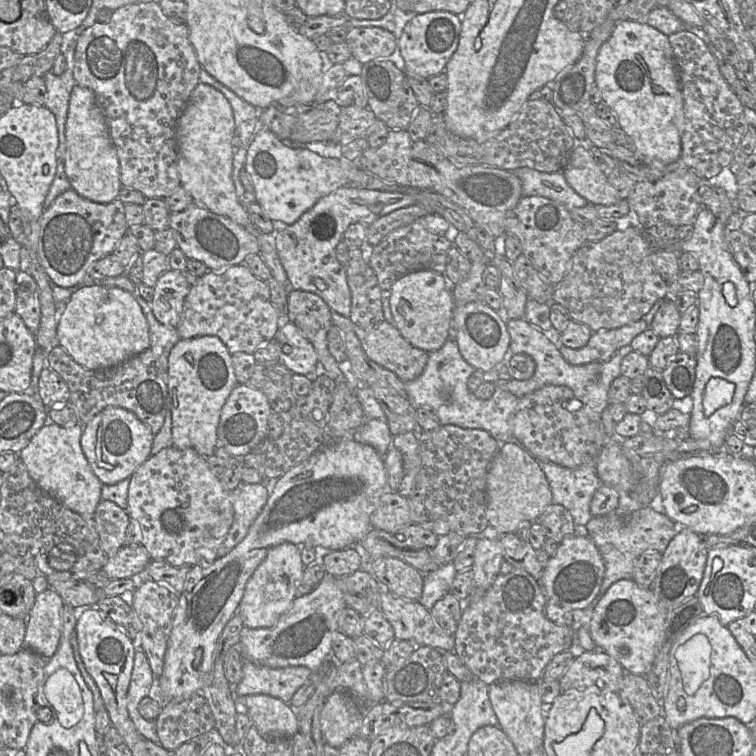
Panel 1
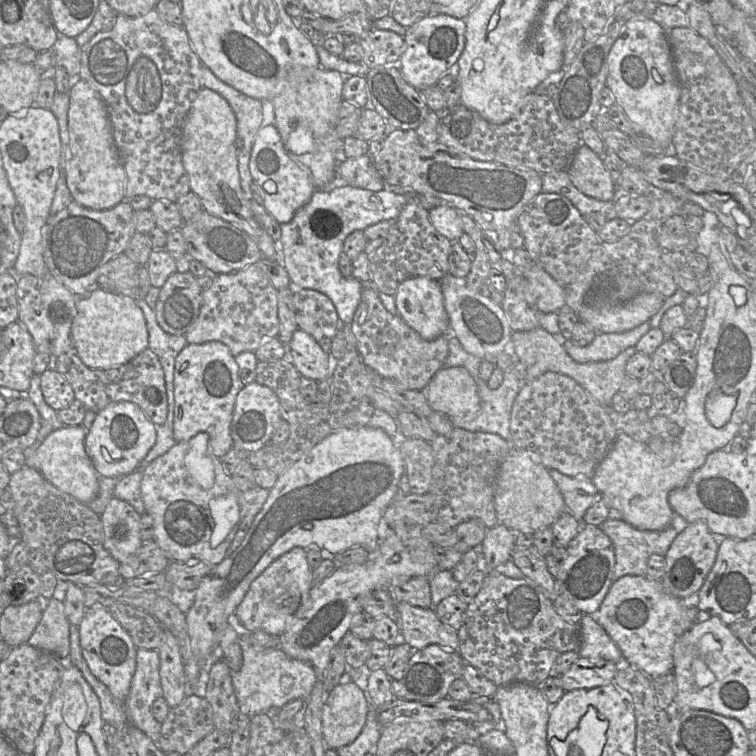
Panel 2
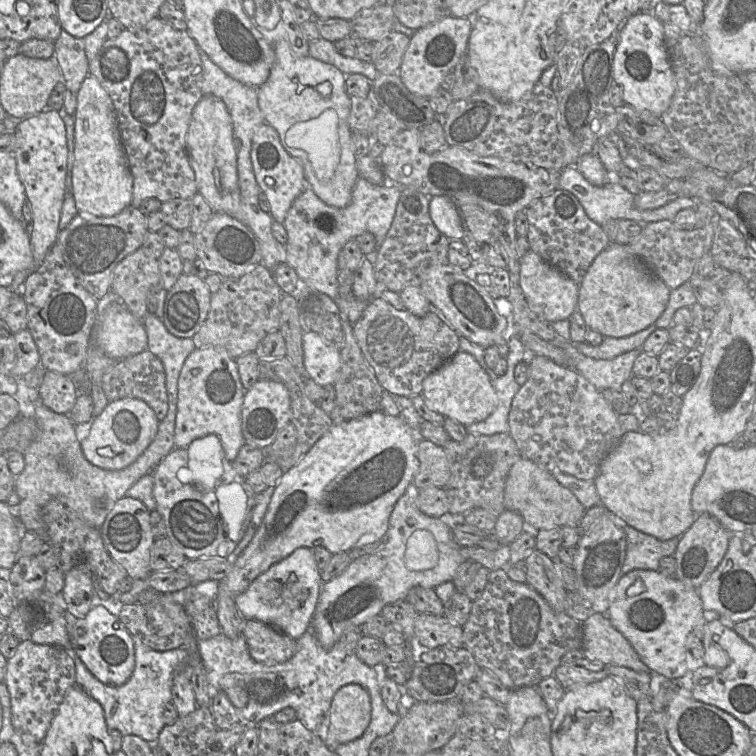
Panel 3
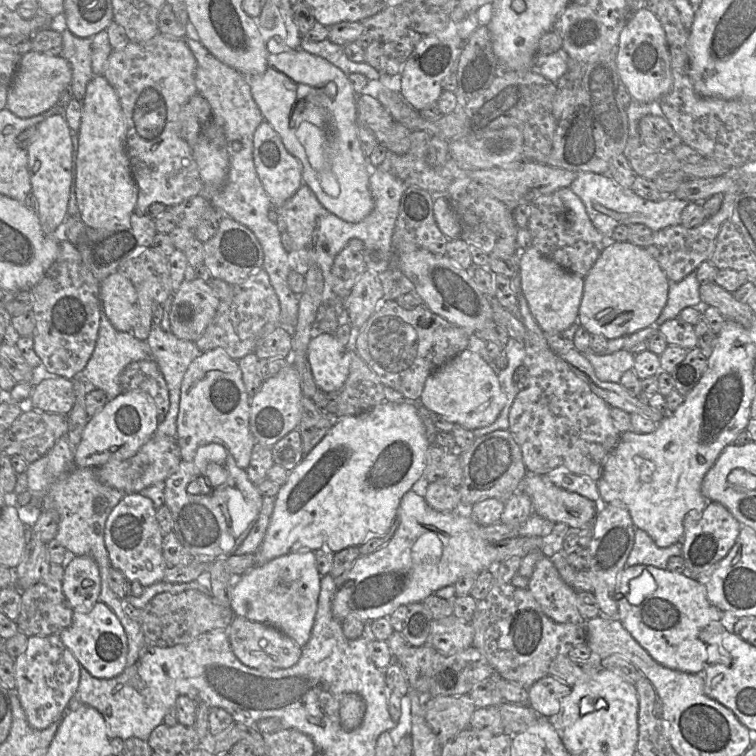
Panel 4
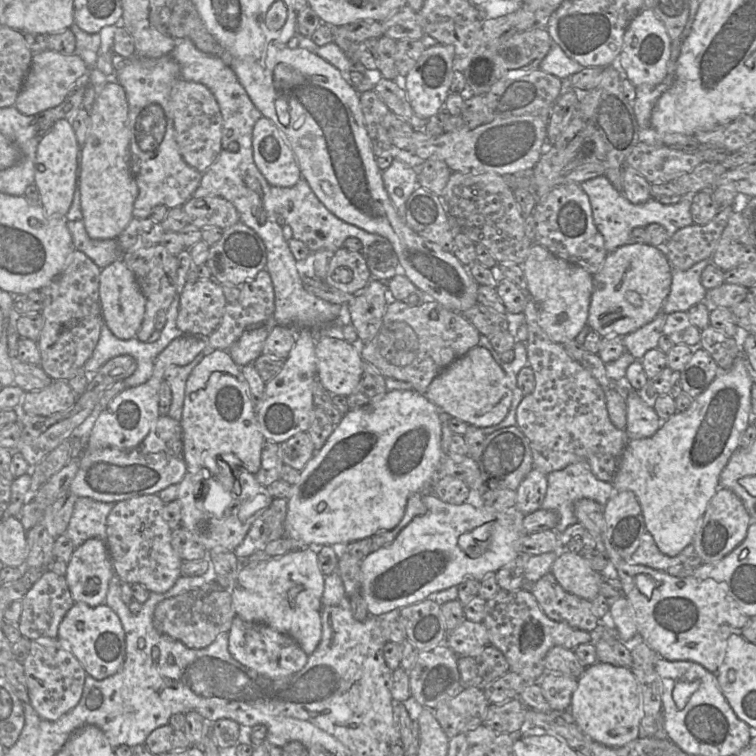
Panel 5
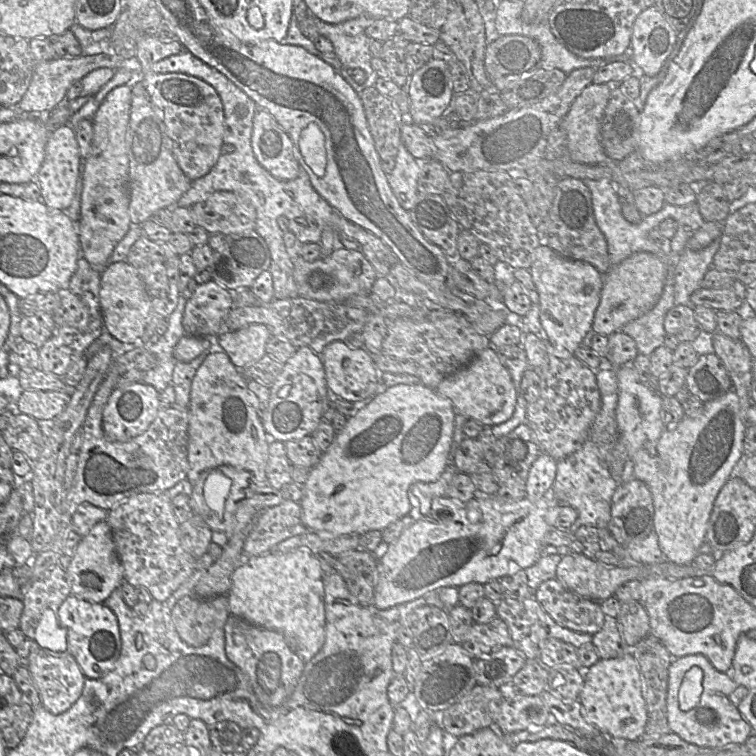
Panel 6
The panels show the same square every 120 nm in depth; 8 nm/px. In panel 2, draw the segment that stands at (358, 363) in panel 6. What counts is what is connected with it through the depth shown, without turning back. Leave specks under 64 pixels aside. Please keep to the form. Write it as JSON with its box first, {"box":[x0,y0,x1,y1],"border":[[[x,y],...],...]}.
{"box":[286,329,332,381],"border":[[[297,329],[286,346],[286,358],[296,367],[302,377],[320,381],[332,377],[332,359],[316,340],[301,329]]]}

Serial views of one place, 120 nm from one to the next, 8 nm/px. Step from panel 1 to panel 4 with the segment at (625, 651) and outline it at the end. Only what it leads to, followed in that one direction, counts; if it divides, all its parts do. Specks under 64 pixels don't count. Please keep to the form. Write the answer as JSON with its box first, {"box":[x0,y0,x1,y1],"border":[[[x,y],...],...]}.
{"box":[615,564,724,674],"border":[[[640,564],[622,570],[615,593],[618,619],[655,661],[669,669],[691,674],[710,665],[707,644],[699,639],[699,633],[711,622],[719,621],[724,611],[710,603],[701,582],[682,573]]]}

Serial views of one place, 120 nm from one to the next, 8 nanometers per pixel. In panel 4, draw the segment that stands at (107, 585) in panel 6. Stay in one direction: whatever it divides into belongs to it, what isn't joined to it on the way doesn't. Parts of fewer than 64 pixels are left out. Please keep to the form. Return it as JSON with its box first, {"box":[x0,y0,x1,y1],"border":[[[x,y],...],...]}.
{"box":[62,555,100,612],"border":[[[89,555],[70,556],[64,564],[62,592],[73,610],[89,612],[99,601],[100,572],[96,561]]]}

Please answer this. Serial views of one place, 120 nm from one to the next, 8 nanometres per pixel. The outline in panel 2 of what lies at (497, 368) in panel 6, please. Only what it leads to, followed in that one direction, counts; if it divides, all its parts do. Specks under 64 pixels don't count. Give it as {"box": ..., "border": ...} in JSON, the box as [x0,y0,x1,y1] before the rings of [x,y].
{"box":[423,366,480,417],"border":[[[461,366],[441,367],[423,392],[433,411],[448,417],[473,414],[480,408],[476,381]]]}

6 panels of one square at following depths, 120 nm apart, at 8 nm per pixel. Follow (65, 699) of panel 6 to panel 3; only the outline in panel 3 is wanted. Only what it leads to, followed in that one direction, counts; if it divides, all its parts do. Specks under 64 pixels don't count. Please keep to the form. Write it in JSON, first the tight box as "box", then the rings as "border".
{"box":[4,641,75,744],"border":[[[20,641],[14,654],[7,659],[4,683],[10,695],[12,724],[25,744],[42,744],[51,722],[68,688],[75,684],[75,665],[70,653],[60,646]]]}

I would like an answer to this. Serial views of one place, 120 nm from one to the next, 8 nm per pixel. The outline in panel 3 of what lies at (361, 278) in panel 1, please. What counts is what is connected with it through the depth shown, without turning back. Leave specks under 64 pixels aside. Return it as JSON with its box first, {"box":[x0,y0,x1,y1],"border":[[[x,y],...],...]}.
{"box":[353,297,460,395],"border":[[[380,297],[370,300],[353,324],[353,331],[379,384],[391,395],[420,395],[426,376],[460,349],[459,334],[436,309],[419,317],[406,309],[394,308]]]}

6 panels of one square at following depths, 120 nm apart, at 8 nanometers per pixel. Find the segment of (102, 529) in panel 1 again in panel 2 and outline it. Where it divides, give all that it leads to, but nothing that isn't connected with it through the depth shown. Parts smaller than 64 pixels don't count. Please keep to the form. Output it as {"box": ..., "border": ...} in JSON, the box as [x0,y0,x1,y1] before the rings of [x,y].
{"box":[100,497,143,563],"border":[[[112,497],[100,520],[104,548],[119,563],[123,563],[143,544],[139,535],[141,516],[126,501]]]}

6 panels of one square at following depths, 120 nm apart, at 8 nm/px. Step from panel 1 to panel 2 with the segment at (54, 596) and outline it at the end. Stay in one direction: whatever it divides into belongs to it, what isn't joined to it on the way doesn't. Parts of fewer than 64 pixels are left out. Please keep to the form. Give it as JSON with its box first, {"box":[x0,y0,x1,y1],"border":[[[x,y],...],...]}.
{"box":[27,598,70,658],"border":[[[50,598],[27,644],[52,653],[58,658],[68,658],[70,653],[69,627],[70,623],[66,617],[63,602]]]}

